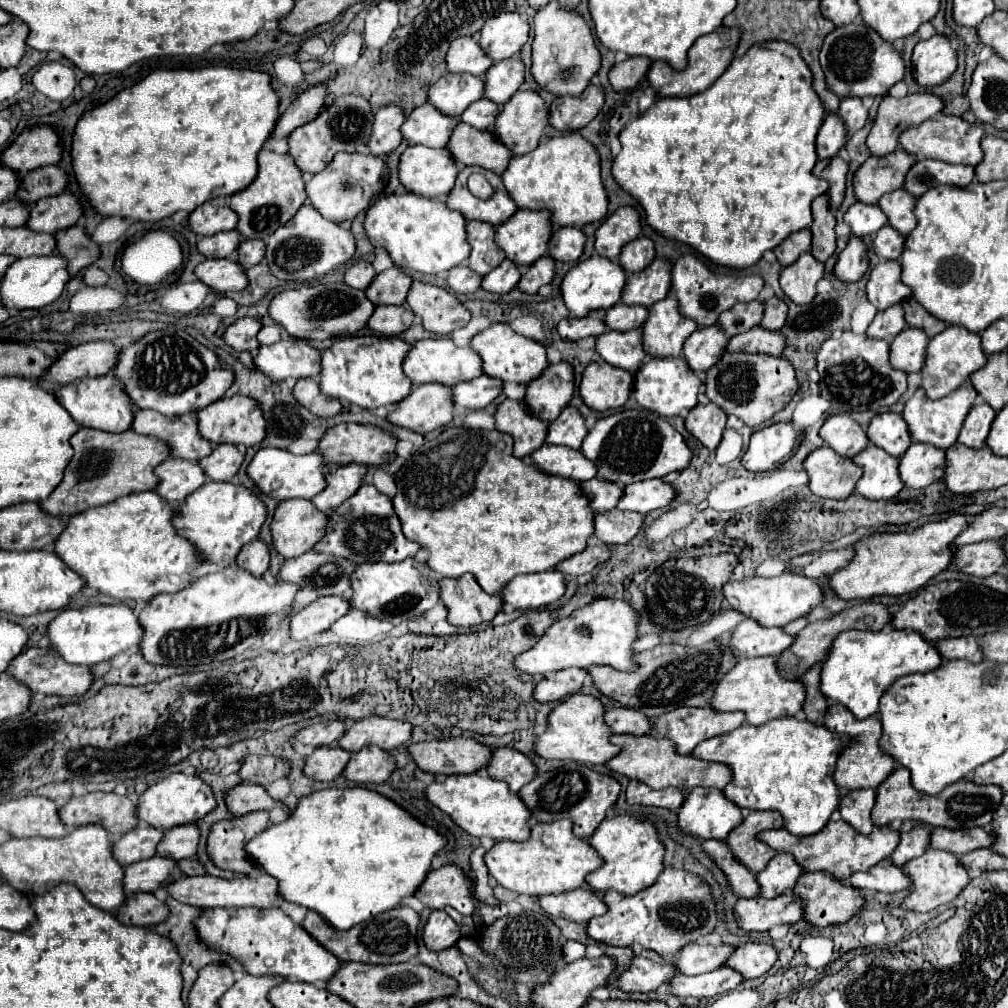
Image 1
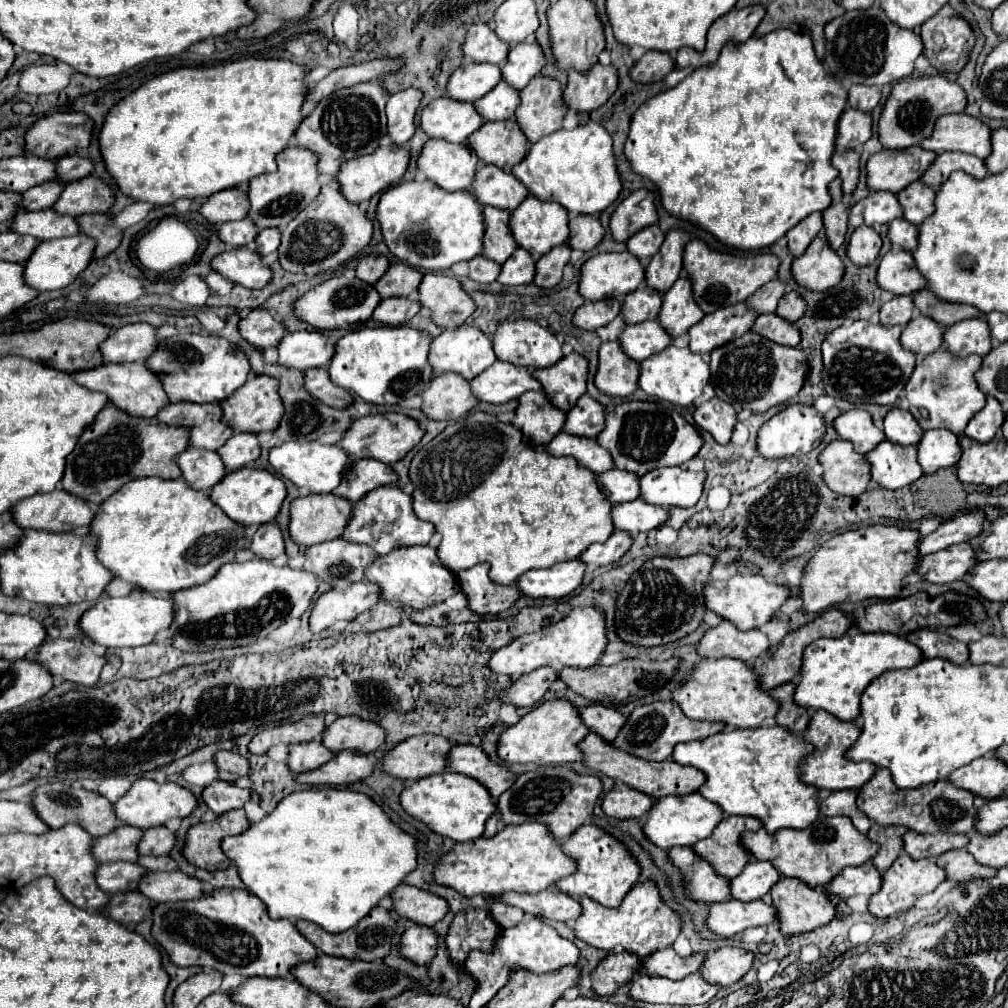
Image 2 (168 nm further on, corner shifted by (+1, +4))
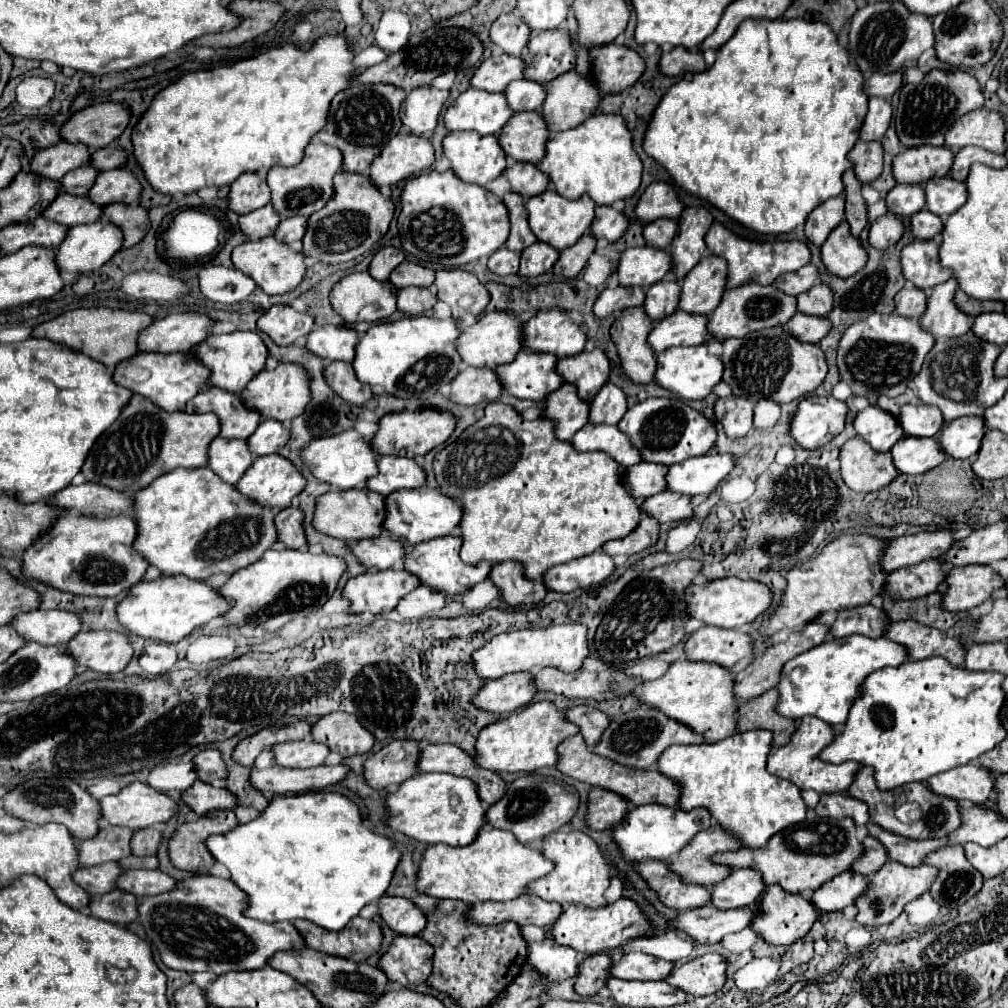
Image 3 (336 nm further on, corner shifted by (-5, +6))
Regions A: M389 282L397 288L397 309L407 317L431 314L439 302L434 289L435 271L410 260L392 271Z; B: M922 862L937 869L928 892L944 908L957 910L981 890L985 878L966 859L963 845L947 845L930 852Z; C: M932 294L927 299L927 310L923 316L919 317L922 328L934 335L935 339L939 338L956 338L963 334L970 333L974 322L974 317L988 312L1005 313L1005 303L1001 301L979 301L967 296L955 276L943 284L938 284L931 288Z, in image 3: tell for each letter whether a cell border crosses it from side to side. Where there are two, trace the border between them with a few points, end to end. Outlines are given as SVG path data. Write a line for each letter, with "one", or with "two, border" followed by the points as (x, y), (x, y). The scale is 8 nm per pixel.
A: two, border (433, 287), (412, 285), (401, 287), (398, 290)
B: one
C: two, border (959, 289), (954, 294), (953, 299), (962, 310), (973, 317)

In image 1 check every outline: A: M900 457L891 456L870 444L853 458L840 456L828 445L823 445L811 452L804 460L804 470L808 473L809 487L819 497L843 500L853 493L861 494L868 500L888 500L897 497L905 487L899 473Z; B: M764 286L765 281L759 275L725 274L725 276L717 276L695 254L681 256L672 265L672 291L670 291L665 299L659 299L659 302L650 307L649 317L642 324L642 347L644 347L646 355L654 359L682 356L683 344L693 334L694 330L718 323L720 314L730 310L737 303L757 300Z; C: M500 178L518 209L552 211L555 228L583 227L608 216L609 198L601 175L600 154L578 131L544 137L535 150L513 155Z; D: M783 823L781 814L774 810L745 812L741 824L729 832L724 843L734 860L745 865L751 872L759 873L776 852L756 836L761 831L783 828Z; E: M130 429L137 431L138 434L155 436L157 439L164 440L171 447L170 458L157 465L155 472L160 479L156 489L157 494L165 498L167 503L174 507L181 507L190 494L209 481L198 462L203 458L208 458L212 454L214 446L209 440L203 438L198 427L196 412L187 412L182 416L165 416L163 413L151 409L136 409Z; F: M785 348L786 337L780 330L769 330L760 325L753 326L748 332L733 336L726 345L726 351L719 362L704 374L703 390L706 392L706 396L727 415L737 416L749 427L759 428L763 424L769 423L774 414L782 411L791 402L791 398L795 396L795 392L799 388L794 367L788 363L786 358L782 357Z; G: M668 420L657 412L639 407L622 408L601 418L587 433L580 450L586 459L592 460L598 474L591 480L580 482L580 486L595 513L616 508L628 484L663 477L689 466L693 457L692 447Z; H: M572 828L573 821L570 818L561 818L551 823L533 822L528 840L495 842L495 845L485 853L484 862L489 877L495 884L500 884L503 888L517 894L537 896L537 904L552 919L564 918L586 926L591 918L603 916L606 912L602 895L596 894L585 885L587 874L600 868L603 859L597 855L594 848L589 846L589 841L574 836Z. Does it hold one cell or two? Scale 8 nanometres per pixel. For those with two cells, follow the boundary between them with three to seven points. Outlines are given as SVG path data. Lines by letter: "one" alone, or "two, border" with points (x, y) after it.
A: two, border (852, 458), (852, 461), (861, 469), (861, 475), (856, 481), (854, 492)
B: two, border (672, 290), (677, 298), (678, 311), (691, 318), (698, 328)
C: one
D: one
E: two, border (170, 457), (176, 456), (192, 459), (197, 463)
F: two, border (726, 351), (760, 352), (781, 357)
G: two, border (595, 477), (607, 479), (610, 482), (618, 482), (623, 487)
H: two, border (584, 885), (568, 891), (543, 894), (538, 897)

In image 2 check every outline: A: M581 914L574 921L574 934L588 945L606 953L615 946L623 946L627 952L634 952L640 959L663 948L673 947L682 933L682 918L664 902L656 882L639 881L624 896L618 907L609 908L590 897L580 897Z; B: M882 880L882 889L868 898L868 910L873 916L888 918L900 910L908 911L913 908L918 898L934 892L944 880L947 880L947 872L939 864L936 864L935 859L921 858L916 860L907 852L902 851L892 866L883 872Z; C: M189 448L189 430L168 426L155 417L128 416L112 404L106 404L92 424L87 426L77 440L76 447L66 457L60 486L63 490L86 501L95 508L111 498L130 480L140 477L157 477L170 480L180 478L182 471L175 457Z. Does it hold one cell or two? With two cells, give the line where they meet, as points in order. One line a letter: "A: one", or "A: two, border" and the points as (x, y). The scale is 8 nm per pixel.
A: one
B: one
C: one

